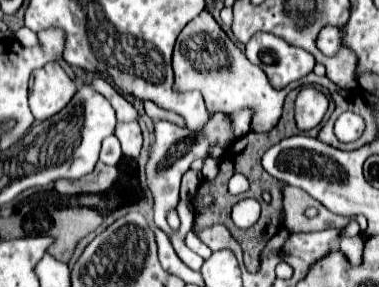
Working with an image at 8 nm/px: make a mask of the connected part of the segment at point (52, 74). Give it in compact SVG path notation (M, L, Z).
M48 63L34 71L32 89L28 95L30 109L36 121L46 121L68 105L76 93L74 81L58 63Z

